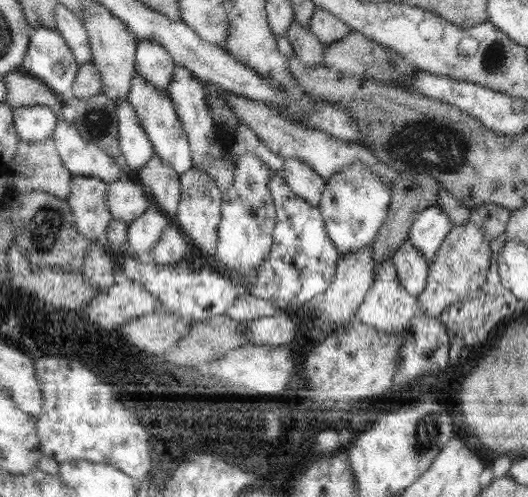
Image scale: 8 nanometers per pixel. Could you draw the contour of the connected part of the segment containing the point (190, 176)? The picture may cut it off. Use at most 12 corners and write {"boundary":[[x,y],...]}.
{"boundary":[[194,165],[180,175],[173,221],[214,255],[222,193]]}

